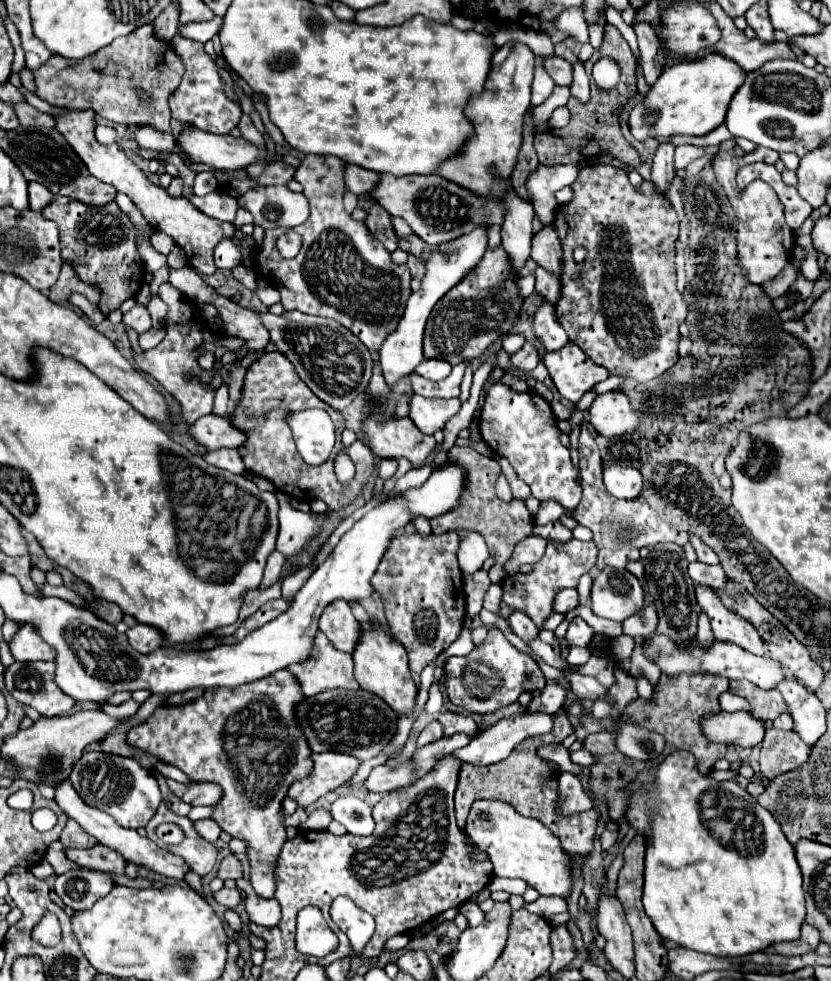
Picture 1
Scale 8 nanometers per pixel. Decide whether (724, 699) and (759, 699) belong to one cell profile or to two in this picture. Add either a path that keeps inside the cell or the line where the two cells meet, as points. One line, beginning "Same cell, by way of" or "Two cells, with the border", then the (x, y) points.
Two cells, with the border (728, 691), (732, 692), (733, 694), (737, 694), (737, 696), (743, 697), (744, 699), (747, 699), (748, 703), (751, 705), (752, 713)

